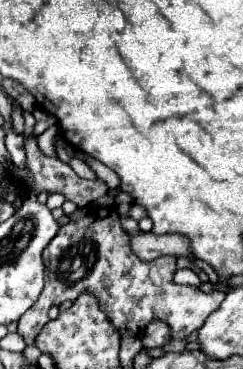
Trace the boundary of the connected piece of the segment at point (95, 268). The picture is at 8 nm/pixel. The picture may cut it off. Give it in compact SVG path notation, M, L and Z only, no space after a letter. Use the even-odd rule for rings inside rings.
M90 208L90 212L78 222L60 226L54 240L44 248L46 284L40 298L18 320L18 332L26 344L34 344L34 338L42 326L50 320L48 310L66 300L76 300L84 290L98 296L102 310L110 322L120 330L120 336L142 336L152 320L164 320L172 326L174 338L186 338L198 330L204 320L220 308L224 300L222 290L202 292L198 286L176 284L176 258L160 256L152 262L140 260L130 248L130 234L124 232L120 216L114 208Z

